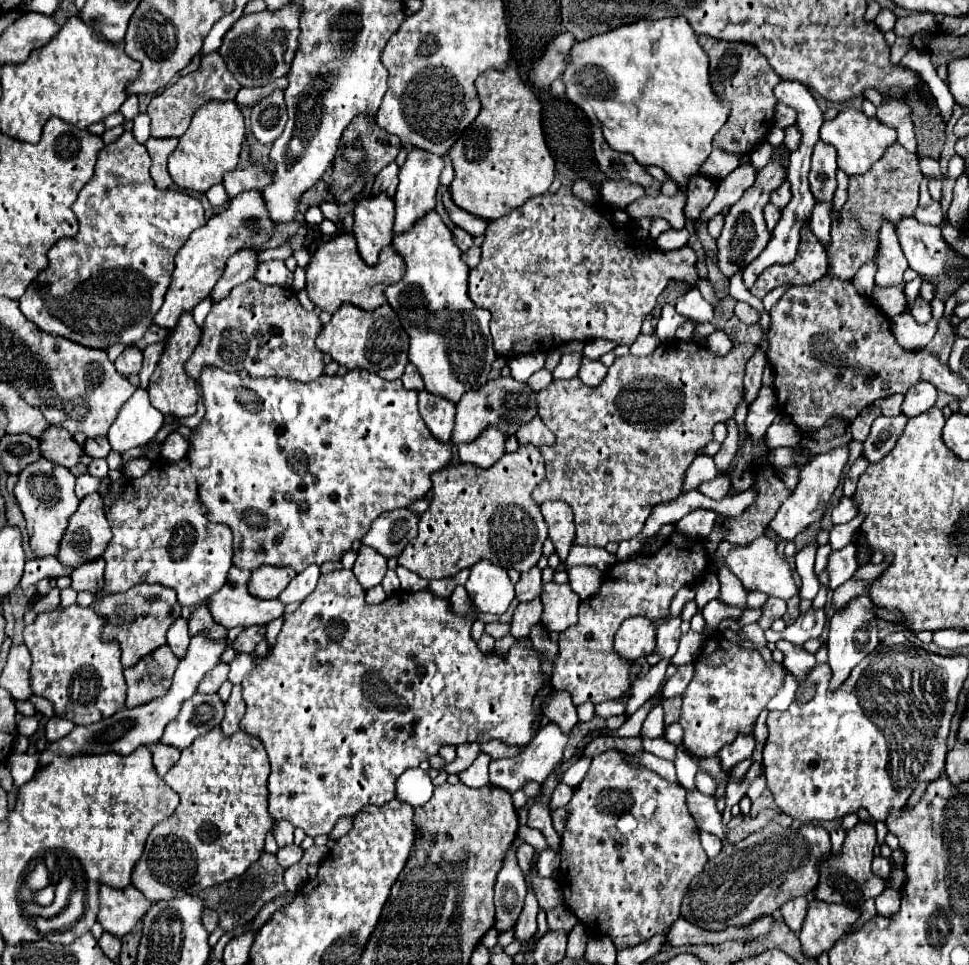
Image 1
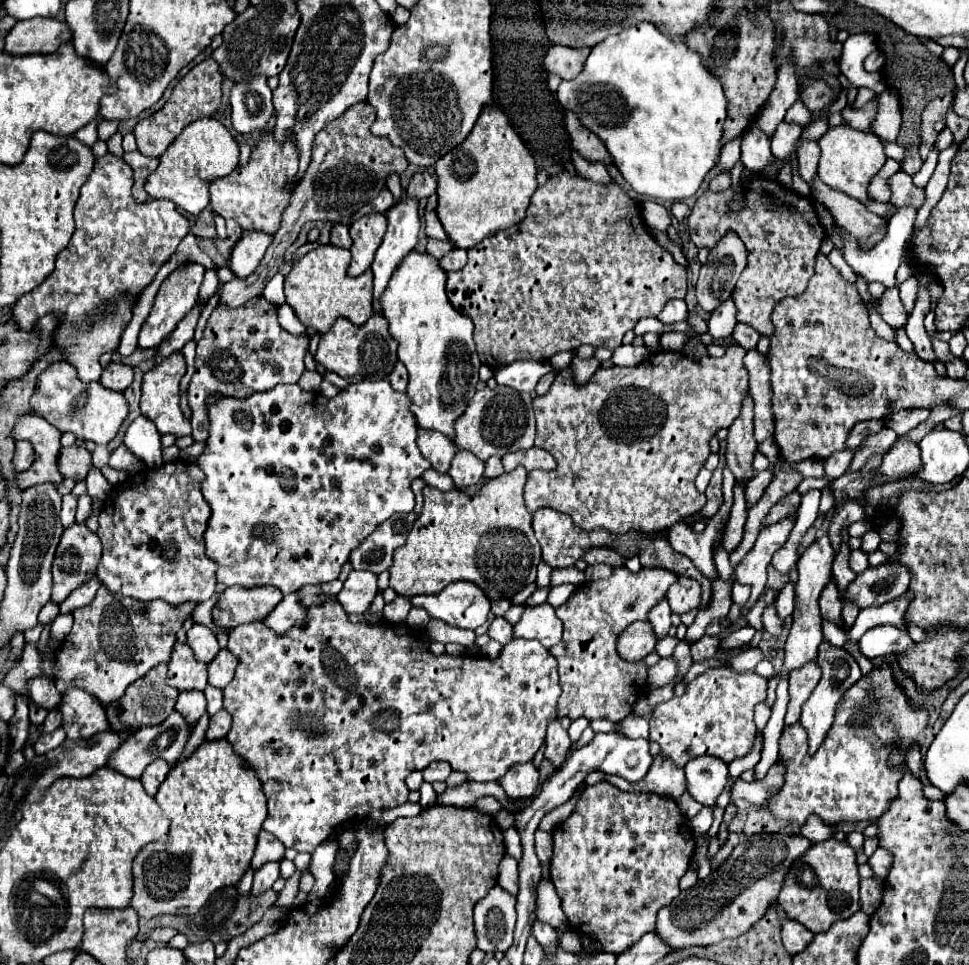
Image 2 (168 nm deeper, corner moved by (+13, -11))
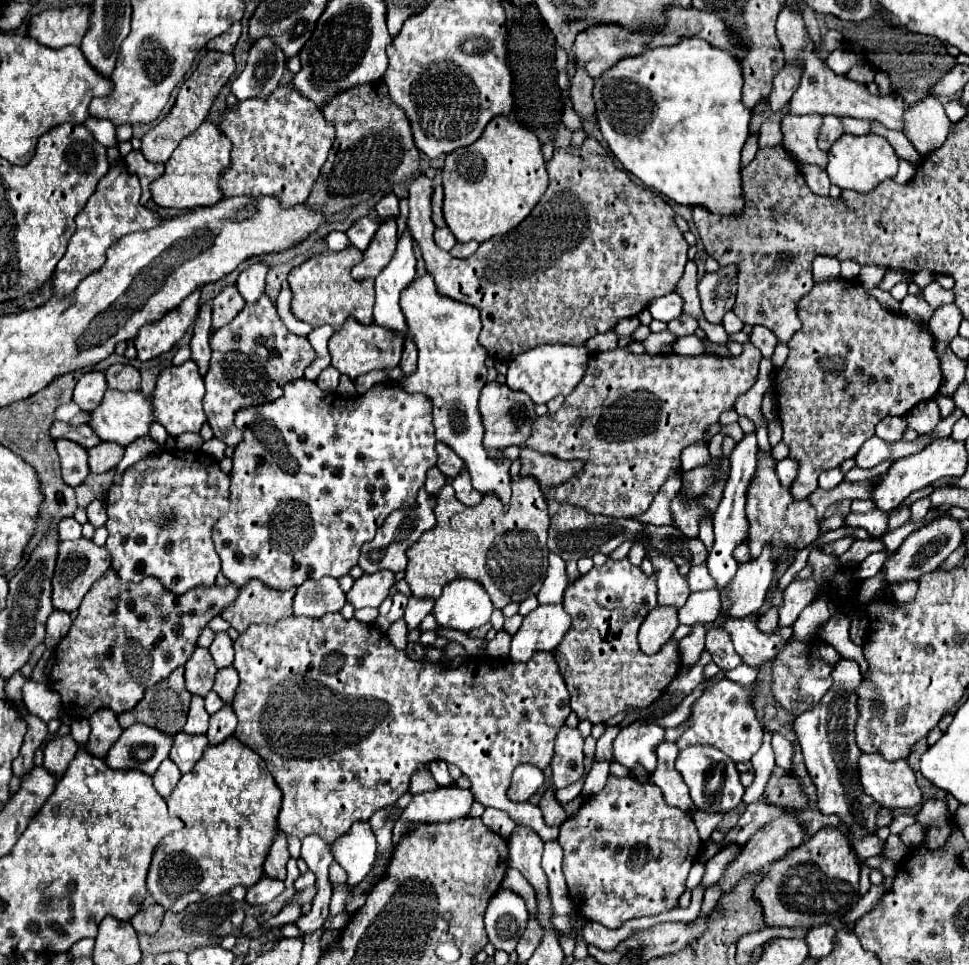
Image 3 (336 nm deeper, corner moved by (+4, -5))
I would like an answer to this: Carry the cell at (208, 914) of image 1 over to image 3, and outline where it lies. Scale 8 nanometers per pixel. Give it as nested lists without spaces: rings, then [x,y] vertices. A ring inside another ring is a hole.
[[[155,903],[139,911],[130,922],[137,933],[150,934],[157,931],[164,912],[163,907]]]

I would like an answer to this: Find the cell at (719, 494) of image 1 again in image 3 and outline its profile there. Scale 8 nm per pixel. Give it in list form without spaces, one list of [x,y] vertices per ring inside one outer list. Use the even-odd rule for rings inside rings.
[[[747,342],[739,358],[721,358],[711,354],[679,356],[679,354],[633,354],[629,348],[615,348],[593,354],[581,384],[565,398],[555,414],[537,418],[527,448],[551,454],[559,460],[579,460],[583,468],[565,484],[549,488],[545,498],[569,502],[591,514],[613,518],[641,516],[649,510],[659,486],[671,472],[679,472],[679,454],[685,446],[703,440],[705,428],[715,424],[721,412],[731,410],[741,394],[757,380],[761,352]]]

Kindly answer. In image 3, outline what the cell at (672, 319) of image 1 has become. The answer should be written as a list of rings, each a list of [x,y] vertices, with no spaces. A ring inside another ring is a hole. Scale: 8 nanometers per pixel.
[[[727,312],[725,318],[723,318],[723,326],[725,326],[725,330],[727,330],[729,334],[735,334],[735,332],[741,332],[745,324],[735,316],[735,312]]]

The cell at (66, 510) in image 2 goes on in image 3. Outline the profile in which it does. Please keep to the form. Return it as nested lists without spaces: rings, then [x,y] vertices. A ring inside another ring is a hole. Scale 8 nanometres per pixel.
[[[65,518],[59,524],[59,538],[61,540],[77,540],[81,538],[81,524],[75,518]]]

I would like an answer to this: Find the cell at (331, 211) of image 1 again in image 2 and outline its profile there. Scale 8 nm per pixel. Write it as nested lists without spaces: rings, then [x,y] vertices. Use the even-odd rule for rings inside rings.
[[[332,224],[332,230],[330,230],[330,244],[334,246],[340,246],[340,248],[350,248],[352,246],[352,238],[348,234],[348,226],[346,224]]]

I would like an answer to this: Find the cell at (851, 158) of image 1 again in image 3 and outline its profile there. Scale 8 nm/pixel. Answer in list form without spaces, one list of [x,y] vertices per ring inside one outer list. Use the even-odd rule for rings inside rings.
[[[845,134],[841,136],[831,152],[829,152],[829,164],[827,164],[827,174],[829,180],[833,184],[837,184],[839,188],[849,188],[861,194],[873,192],[883,180],[893,178],[897,174],[897,156],[891,148],[891,144],[883,138],[883,136],[853,136],[853,134]]]

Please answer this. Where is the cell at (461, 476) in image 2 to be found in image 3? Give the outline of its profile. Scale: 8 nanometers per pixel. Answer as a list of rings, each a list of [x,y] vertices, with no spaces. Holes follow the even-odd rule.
[[[461,472],[457,478],[453,478],[451,482],[455,496],[459,502],[463,502],[465,506],[473,506],[481,502],[481,492],[475,492],[475,488],[471,488],[471,478],[467,476],[467,472]]]

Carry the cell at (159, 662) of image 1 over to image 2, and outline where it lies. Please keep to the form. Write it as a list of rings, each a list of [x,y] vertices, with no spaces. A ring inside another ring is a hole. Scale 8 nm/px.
[[[166,664],[154,666],[154,670],[150,670],[150,674],[132,682],[126,688],[126,694],[122,698],[118,698],[118,702],[110,702],[110,706],[106,706],[106,714],[108,714],[108,722],[110,722],[112,730],[142,728],[142,726],[160,724],[166,720],[166,716],[174,710],[176,696],[178,696],[178,690],[174,690],[174,686],[166,684],[166,670],[168,670]]]

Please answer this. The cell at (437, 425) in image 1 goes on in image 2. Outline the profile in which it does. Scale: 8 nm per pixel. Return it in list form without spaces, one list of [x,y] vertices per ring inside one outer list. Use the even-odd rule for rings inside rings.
[[[418,428],[418,440],[416,442],[418,442],[422,456],[426,460],[430,460],[430,464],[436,472],[442,472],[442,474],[448,472],[450,462],[452,462],[458,448],[454,446],[454,442],[450,442],[450,438],[446,438],[446,434]]]

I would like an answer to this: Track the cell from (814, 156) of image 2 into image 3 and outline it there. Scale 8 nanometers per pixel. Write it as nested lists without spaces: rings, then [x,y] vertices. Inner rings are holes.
[[[825,116],[825,118],[823,118],[821,132],[819,132],[819,148],[821,148],[823,152],[829,152],[831,146],[835,144],[833,140],[839,138],[839,136],[843,136],[843,134],[845,134],[845,130],[843,130],[841,120],[835,118],[835,116]]]

